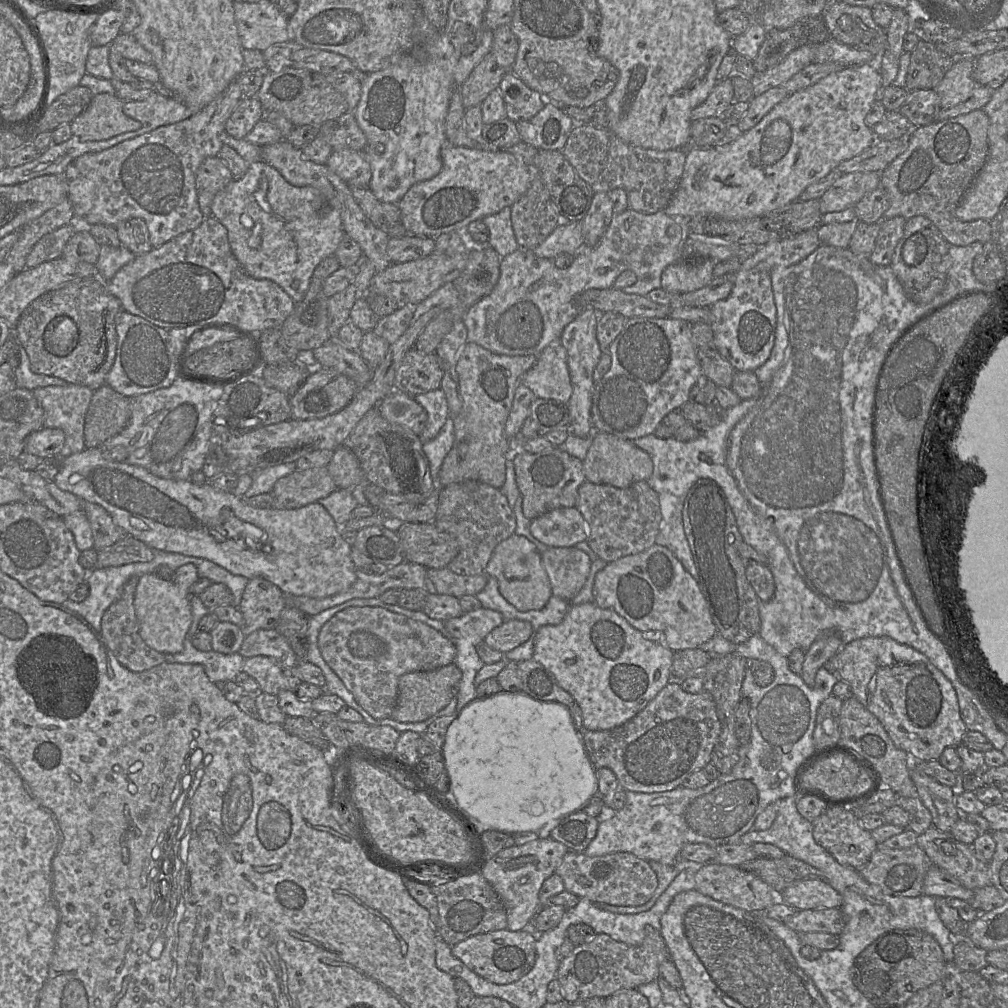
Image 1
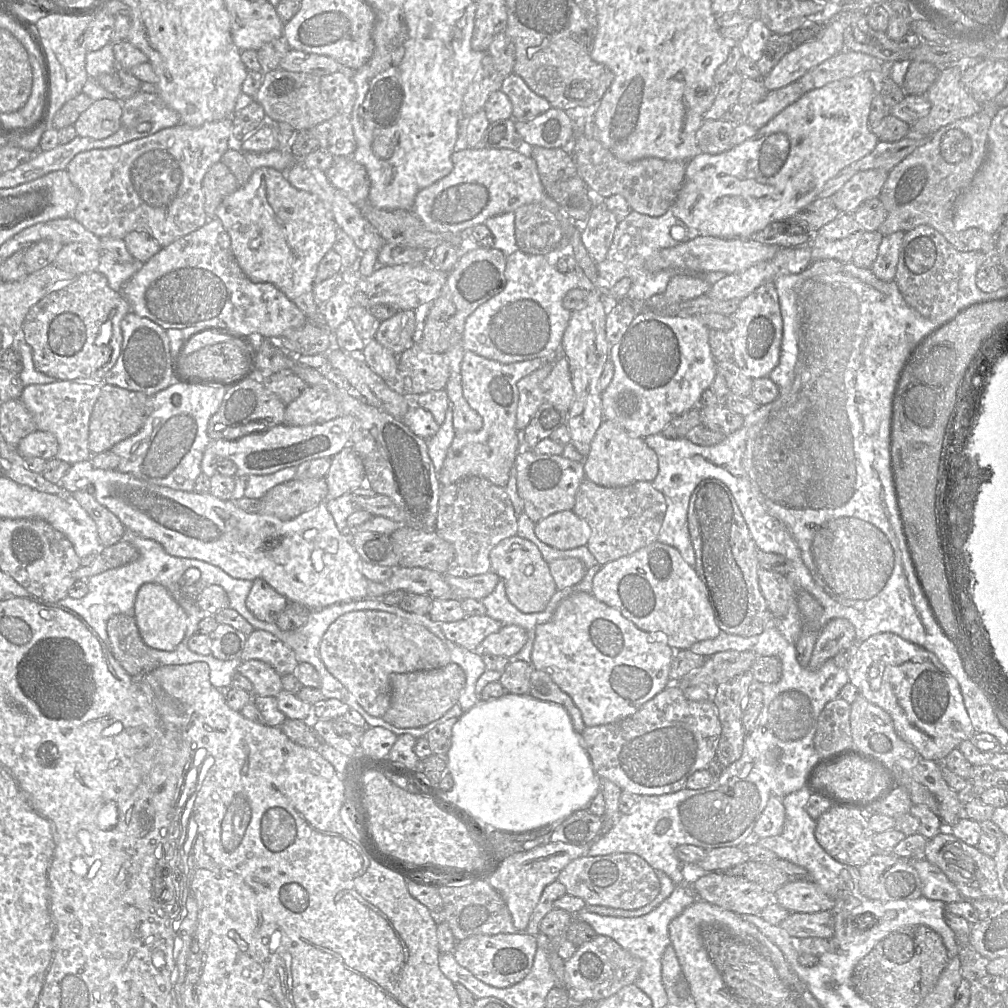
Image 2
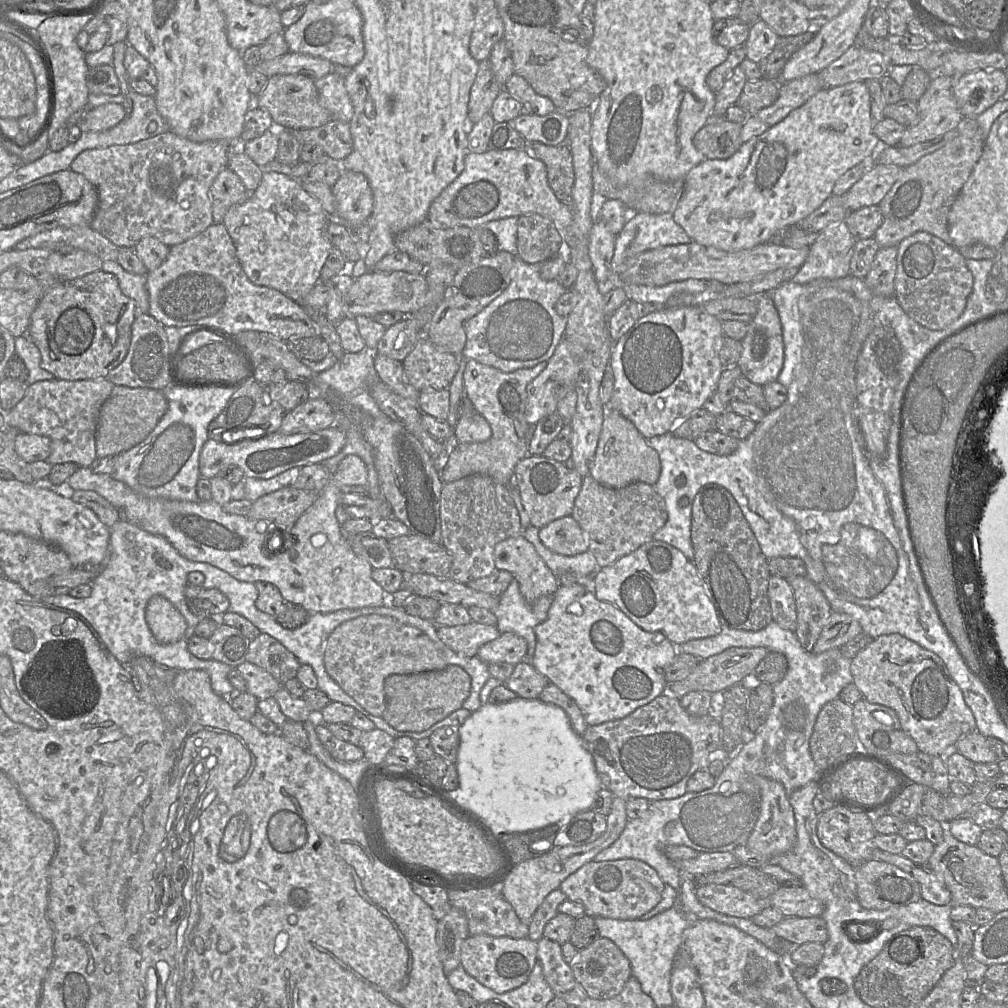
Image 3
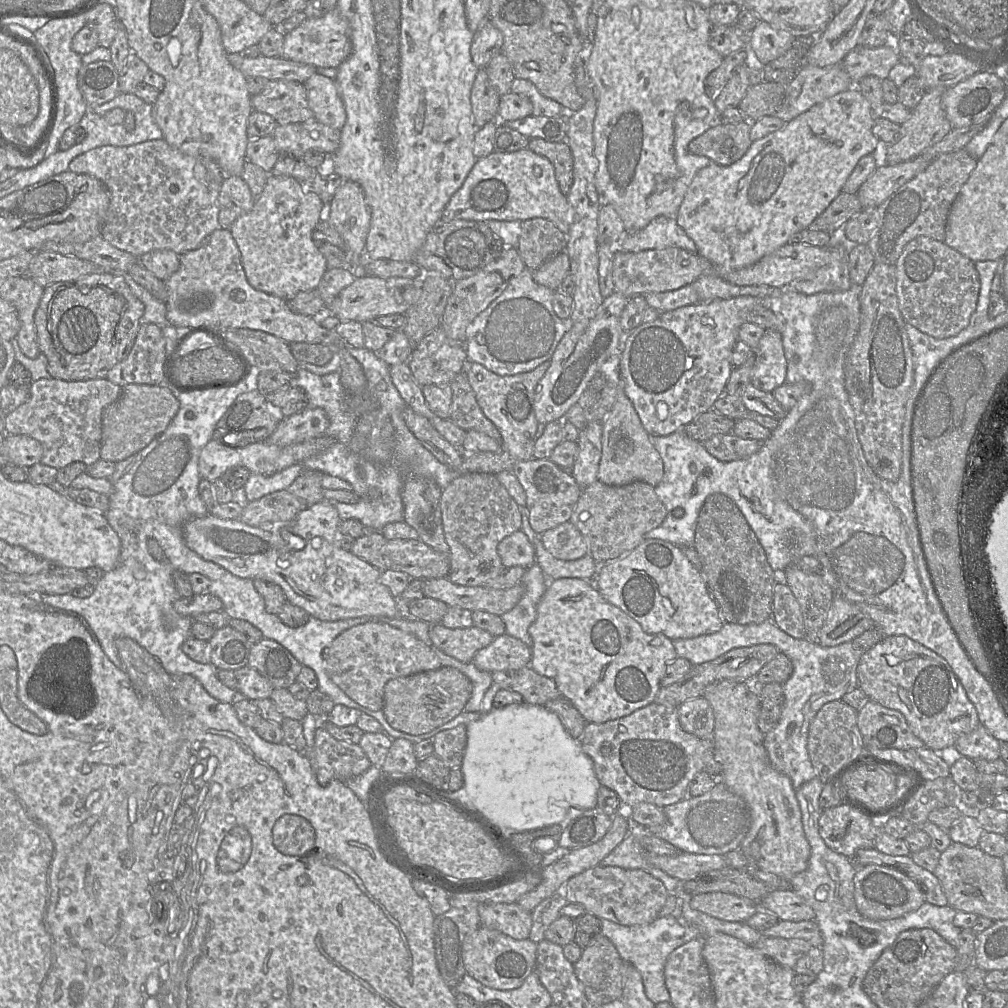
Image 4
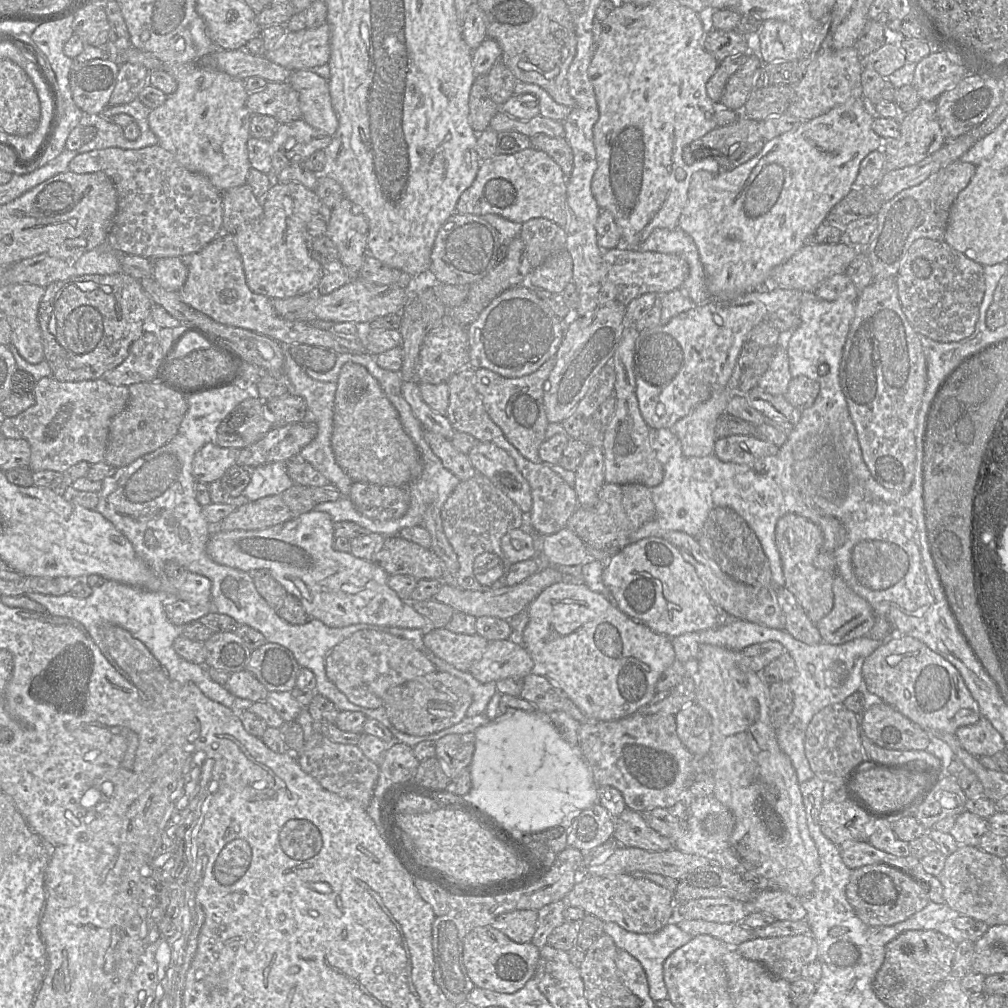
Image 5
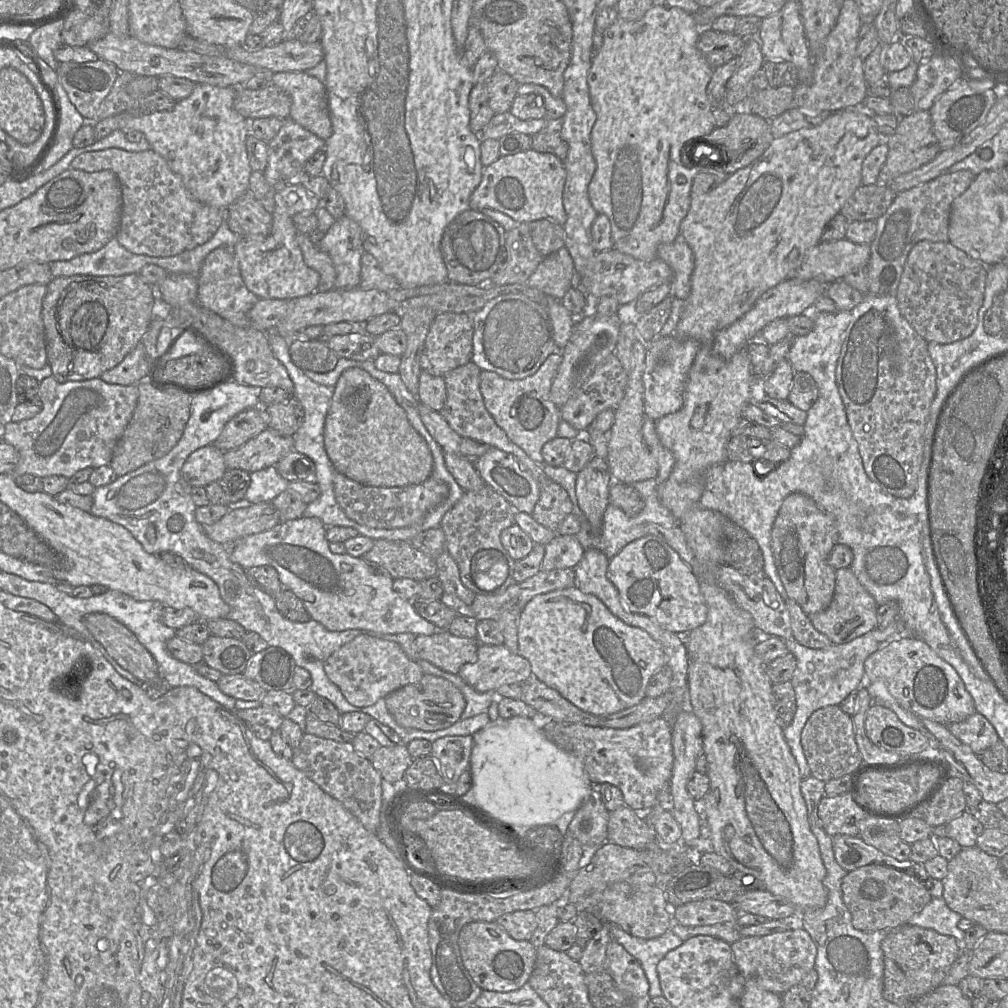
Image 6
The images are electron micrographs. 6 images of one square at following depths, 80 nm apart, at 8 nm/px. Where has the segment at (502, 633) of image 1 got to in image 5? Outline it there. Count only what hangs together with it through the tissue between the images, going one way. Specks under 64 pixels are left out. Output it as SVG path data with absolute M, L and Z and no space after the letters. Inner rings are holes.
M512 639L489 642L482 657L469 668L481 683L510 677L525 677L532 673L533 660L520 641Z

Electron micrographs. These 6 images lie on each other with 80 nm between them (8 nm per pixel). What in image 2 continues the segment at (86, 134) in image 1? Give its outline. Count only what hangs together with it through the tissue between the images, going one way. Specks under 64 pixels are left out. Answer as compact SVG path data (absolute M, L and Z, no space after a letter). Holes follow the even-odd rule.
M100 99L94 101L73 125L81 137L105 139L119 130L122 114L117 100Z

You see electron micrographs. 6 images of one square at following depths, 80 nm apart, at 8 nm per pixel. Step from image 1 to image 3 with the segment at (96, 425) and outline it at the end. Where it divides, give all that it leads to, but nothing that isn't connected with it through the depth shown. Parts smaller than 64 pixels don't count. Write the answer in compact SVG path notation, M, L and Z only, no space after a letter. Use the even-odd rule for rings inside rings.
M115 385L99 411L96 430L97 458L117 456L144 441L167 409L168 401L163 391Z

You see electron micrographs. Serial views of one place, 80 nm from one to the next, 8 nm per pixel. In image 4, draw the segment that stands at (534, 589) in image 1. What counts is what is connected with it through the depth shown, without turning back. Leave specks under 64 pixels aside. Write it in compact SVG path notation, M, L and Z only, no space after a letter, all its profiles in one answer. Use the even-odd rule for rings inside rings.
M521 530L504 538L497 546L497 553L505 568L520 566L528 569L536 562L534 546Z

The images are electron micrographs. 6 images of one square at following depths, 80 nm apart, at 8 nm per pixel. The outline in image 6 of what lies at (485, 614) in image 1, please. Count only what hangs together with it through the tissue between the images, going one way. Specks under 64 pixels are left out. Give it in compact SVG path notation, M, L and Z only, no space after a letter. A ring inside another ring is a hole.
M447 629L432 635L419 635L415 639L419 660L428 661L451 674L458 674L466 663L476 662L479 646L477 638L454 636Z

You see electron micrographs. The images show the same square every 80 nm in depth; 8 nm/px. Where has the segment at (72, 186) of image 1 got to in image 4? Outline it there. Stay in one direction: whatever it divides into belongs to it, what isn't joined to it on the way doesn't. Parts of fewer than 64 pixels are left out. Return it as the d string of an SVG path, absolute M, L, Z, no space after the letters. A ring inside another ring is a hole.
M164 139L145 141L132 146L101 146L91 149L77 157L69 164L69 170L78 174L88 174L100 180L108 189L110 195L109 207L101 227L101 236L112 246L129 252L139 258L153 250L171 250L178 255L196 249L202 241L215 230L221 228L218 222L218 195L225 178L219 165L207 157L186 155L170 146Z

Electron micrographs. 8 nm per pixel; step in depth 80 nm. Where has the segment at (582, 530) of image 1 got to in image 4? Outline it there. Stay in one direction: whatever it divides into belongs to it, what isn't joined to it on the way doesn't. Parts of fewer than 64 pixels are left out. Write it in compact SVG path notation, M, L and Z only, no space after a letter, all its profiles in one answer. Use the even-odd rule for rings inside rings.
M570 521L543 532L540 539L544 548L559 560L577 560L589 554L584 537Z

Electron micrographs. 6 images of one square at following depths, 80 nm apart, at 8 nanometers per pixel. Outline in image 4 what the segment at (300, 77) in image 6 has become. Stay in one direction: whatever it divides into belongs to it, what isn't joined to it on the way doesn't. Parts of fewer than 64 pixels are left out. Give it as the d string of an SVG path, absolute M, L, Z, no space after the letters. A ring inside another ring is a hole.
M315 73L303 84L313 119L333 129L341 130L347 116L335 81Z

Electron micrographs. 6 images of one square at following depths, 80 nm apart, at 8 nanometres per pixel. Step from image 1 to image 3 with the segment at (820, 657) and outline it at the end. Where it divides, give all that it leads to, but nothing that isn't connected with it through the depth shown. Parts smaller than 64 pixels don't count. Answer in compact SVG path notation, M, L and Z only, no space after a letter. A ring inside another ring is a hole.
M832 611L812 649L812 653L820 654L830 649L840 648L861 632L861 625L853 617Z

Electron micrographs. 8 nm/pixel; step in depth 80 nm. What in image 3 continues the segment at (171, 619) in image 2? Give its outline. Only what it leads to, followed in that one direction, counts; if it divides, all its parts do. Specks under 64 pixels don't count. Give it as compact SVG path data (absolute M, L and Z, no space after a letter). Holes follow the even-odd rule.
M155 595L148 601L145 619L160 644L177 642L187 629L184 616L169 600L160 595Z

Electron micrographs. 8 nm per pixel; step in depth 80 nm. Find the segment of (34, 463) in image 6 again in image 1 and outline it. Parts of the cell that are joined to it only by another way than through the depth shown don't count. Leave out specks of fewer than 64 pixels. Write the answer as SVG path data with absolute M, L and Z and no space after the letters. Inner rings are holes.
M67 383L64 386L36 388L33 390L33 394L44 411L43 427L59 428L65 433L65 443L59 457L64 459L83 451L86 448L84 440L85 416L94 390L84 385Z

